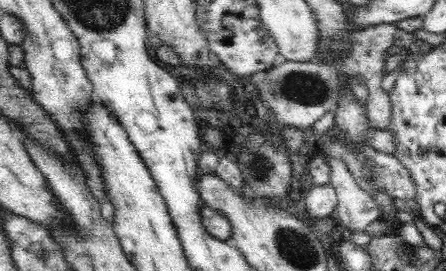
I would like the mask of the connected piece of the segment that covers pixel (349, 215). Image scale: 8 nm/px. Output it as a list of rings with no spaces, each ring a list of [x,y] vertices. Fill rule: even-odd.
[[[322,150],[319,154],[329,164],[330,183],[338,198],[332,218],[336,228],[340,227],[346,234],[364,232],[371,223],[381,220],[376,202],[369,193],[359,187],[347,166],[341,160],[329,157]]]

